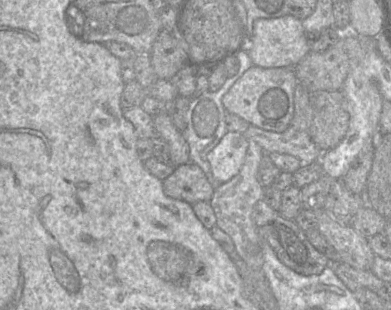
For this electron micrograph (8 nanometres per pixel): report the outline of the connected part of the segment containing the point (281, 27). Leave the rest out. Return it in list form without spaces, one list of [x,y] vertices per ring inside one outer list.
[[[290,15],[257,19],[246,50],[253,64],[263,68],[295,67],[310,52],[302,20]]]

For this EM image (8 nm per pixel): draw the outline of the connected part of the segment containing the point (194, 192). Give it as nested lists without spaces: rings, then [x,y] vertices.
[[[188,162],[174,167],[172,174],[163,180],[166,196],[191,205],[199,201],[210,202],[214,188],[197,164]]]

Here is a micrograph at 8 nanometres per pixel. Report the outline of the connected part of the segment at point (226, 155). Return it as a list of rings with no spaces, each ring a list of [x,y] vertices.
[[[228,131],[219,143],[209,152],[213,178],[225,183],[237,175],[245,161],[248,139],[243,133]]]

